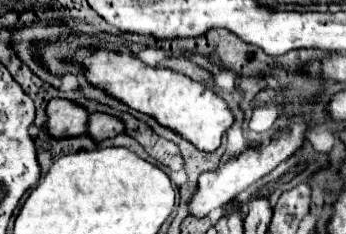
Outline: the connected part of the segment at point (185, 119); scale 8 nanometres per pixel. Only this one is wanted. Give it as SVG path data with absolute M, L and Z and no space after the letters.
M80 49L76 61L82 63L88 81L100 89L106 89L112 97L124 101L136 111L152 115L160 125L166 125L194 143L200 151L214 151L220 147L224 131L232 125L232 113L210 87L196 83L182 73L170 69L148 67L132 55L122 55L114 51L92 51Z

